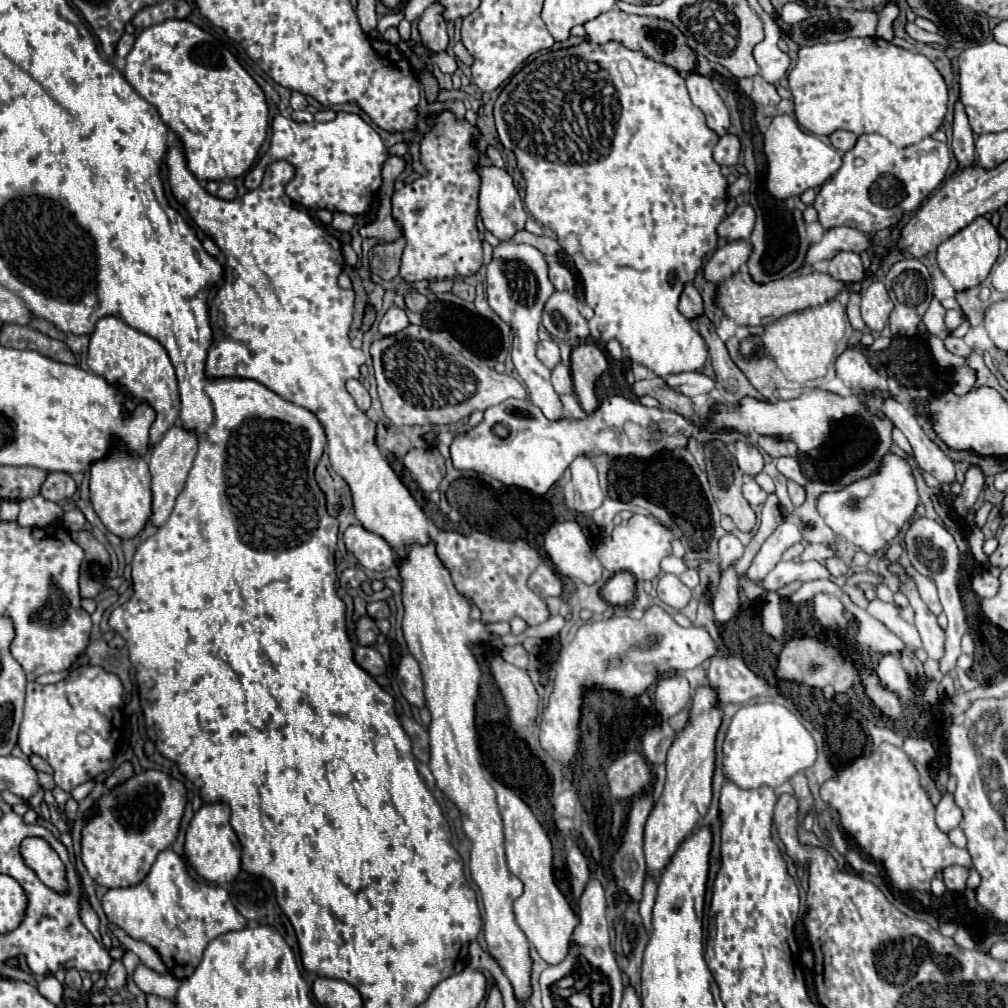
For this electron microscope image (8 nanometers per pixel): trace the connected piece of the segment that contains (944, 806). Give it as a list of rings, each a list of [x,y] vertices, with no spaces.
[[[945,794],[941,798],[941,802],[937,806],[935,820],[937,820],[937,826],[939,826],[941,832],[949,832],[949,830],[953,830],[953,828],[959,826],[959,822],[961,822],[961,810],[955,806],[951,794]]]

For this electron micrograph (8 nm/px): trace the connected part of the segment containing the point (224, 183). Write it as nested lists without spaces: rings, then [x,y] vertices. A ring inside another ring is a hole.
[[[211,180],[211,182],[203,182],[203,186],[209,194],[223,200],[233,200],[237,196],[237,188],[229,180]]]

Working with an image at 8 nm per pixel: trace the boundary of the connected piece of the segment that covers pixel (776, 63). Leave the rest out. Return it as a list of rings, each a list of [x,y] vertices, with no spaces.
[[[765,20],[765,40],[759,42],[753,50],[755,62],[759,64],[759,74],[773,84],[777,84],[787,74],[787,68],[791,64],[789,56],[777,48],[779,36],[779,26],[773,20]]]

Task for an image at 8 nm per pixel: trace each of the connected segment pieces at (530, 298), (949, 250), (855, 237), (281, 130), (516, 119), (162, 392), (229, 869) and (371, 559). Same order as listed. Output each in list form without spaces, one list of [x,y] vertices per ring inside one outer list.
[[[511,240],[499,242],[493,248],[493,260],[487,264],[487,296],[489,306],[499,314],[503,322],[507,322],[513,330],[513,364],[529,390],[531,402],[547,416],[549,420],[569,418],[565,412],[557,392],[551,384],[551,370],[535,356],[537,348],[537,328],[541,322],[541,312],[549,296],[555,292],[555,286],[547,278],[547,262],[543,254],[529,244],[515,244]]]
[[[979,216],[971,224],[967,224],[967,228],[959,230],[955,236],[945,240],[937,248],[937,264],[957,292],[969,286],[977,286],[987,278],[987,274],[991,272],[991,266],[995,264],[999,256],[999,240],[1001,236],[997,228],[985,216]]]
[[[835,226],[825,230],[823,238],[819,242],[811,242],[807,248],[807,256],[805,256],[805,264],[815,264],[819,260],[829,260],[835,254],[843,252],[843,250],[853,250],[853,252],[861,252],[869,248],[869,236],[855,230],[855,228],[847,228],[847,226]]]
[[[337,112],[337,118],[331,122],[311,122],[311,124],[295,122],[291,118],[283,118],[281,114],[277,114],[271,122],[271,146],[259,158],[259,162],[245,174],[243,184],[247,190],[255,190],[261,184],[263,170],[269,162],[287,160],[295,166],[295,178],[287,184],[285,192],[295,204],[309,208],[309,210],[327,208],[331,212],[345,212],[357,218],[357,216],[365,216],[371,212],[371,202],[375,198],[375,192],[379,192],[383,184],[381,170],[387,158],[389,158],[389,150],[385,148],[381,136],[359,114]]]
[[[581,42],[571,48],[561,50],[547,50],[527,62],[501,90],[495,102],[495,124],[499,132],[501,144],[517,156],[517,166],[523,172],[527,182],[525,188],[525,206],[533,214],[537,222],[545,228],[551,228],[557,234],[561,248],[573,258],[583,286],[585,286],[585,302],[595,310],[595,316],[589,320],[591,336],[603,342],[617,338],[623,346],[623,354],[629,356],[633,362],[647,366],[659,376],[677,374],[677,372],[693,372],[703,368],[709,358],[707,346],[701,334],[687,322],[687,318],[679,312],[679,296],[687,282],[693,282],[697,272],[703,266],[703,258],[717,248],[719,236],[717,226],[725,220],[725,204],[727,204],[727,180],[719,170],[719,164],[713,160],[713,146],[717,144],[719,136],[707,128],[703,112],[691,104],[689,92],[685,88],[685,78],[675,72],[669,64],[659,64],[643,52],[635,52],[623,48],[619,42],[595,44],[595,42]]]
[[[105,316],[97,322],[95,332],[91,334],[87,364],[95,374],[103,376],[111,386],[127,396],[129,408],[149,404],[155,410],[157,416],[149,432],[149,450],[153,450],[163,434],[171,426],[175,426],[181,408],[175,368],[167,356],[167,350],[155,338],[127,326],[123,320],[115,316]]]
[[[213,802],[213,804],[203,804],[189,828],[187,828],[187,838],[185,838],[185,856],[193,864],[199,876],[203,876],[209,882],[215,884],[225,884],[233,882],[241,870],[241,844],[229,824],[229,806],[225,802]]]
[[[353,524],[343,534],[347,550],[361,562],[367,570],[387,570],[395,562],[393,548],[375,532],[365,530],[361,524]]]

